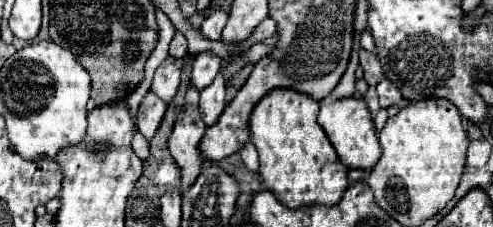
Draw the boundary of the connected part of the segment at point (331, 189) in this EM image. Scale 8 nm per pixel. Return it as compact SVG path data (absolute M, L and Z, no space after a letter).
M273 89L255 105L249 121L249 141L259 151L263 185L289 209L323 203L335 205L347 189L347 167L337 157L317 123L319 103L295 89Z

